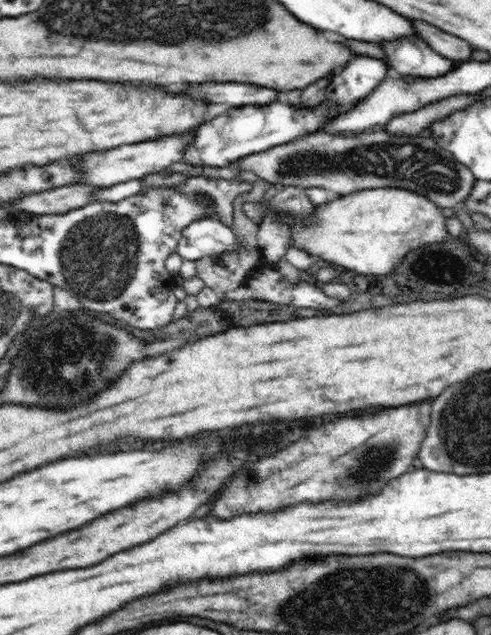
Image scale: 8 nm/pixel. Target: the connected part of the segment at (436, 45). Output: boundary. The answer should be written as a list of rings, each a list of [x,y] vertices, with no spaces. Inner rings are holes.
[[[407,18],[411,20],[411,23],[415,24],[415,30],[419,32],[419,36],[429,44],[433,51],[439,53],[445,58],[451,59],[452,61],[471,61],[471,54],[473,54],[473,48],[463,40],[463,38],[457,38],[453,34],[447,34],[447,32],[441,32],[437,30],[435,26],[431,26],[428,22],[421,22],[421,20],[412,20],[412,18]]]

